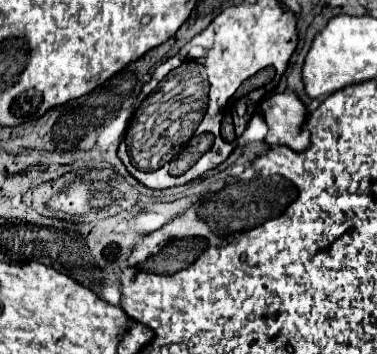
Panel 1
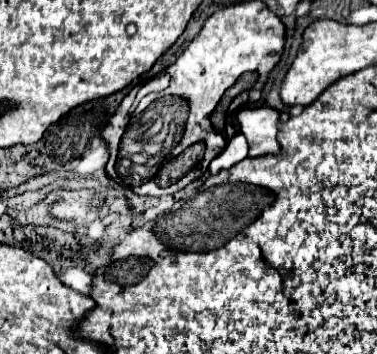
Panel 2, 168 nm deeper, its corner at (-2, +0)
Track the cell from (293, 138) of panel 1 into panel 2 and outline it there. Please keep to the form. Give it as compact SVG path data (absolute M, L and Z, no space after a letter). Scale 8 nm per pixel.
M270 106L242 108L236 116L240 132L246 136L250 146L250 156L276 154L280 148L278 126L282 112Z

